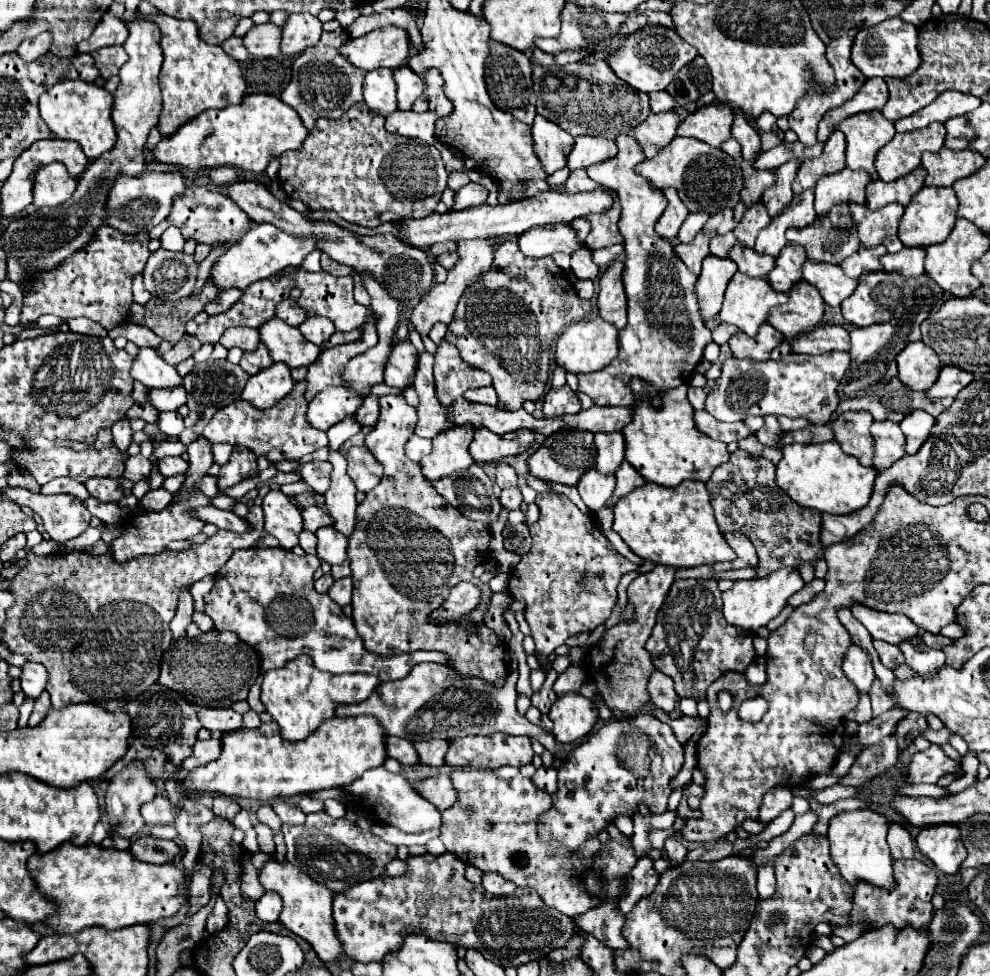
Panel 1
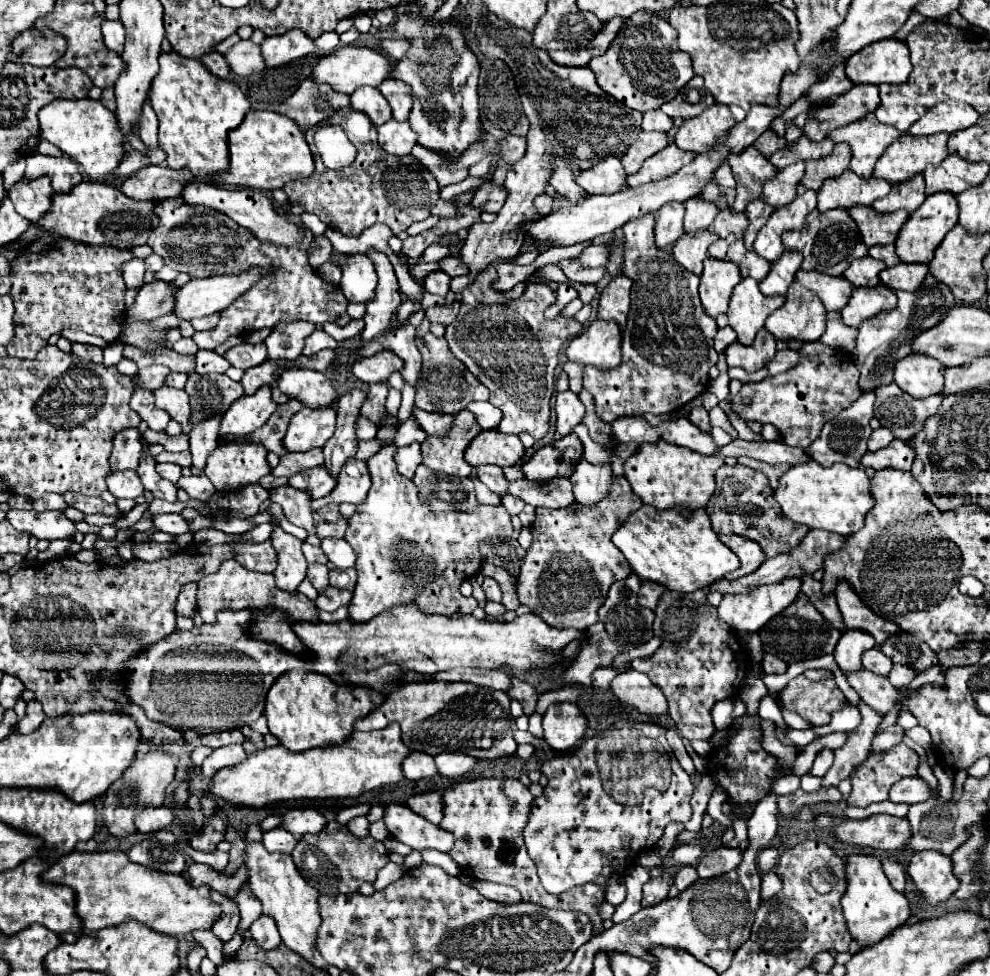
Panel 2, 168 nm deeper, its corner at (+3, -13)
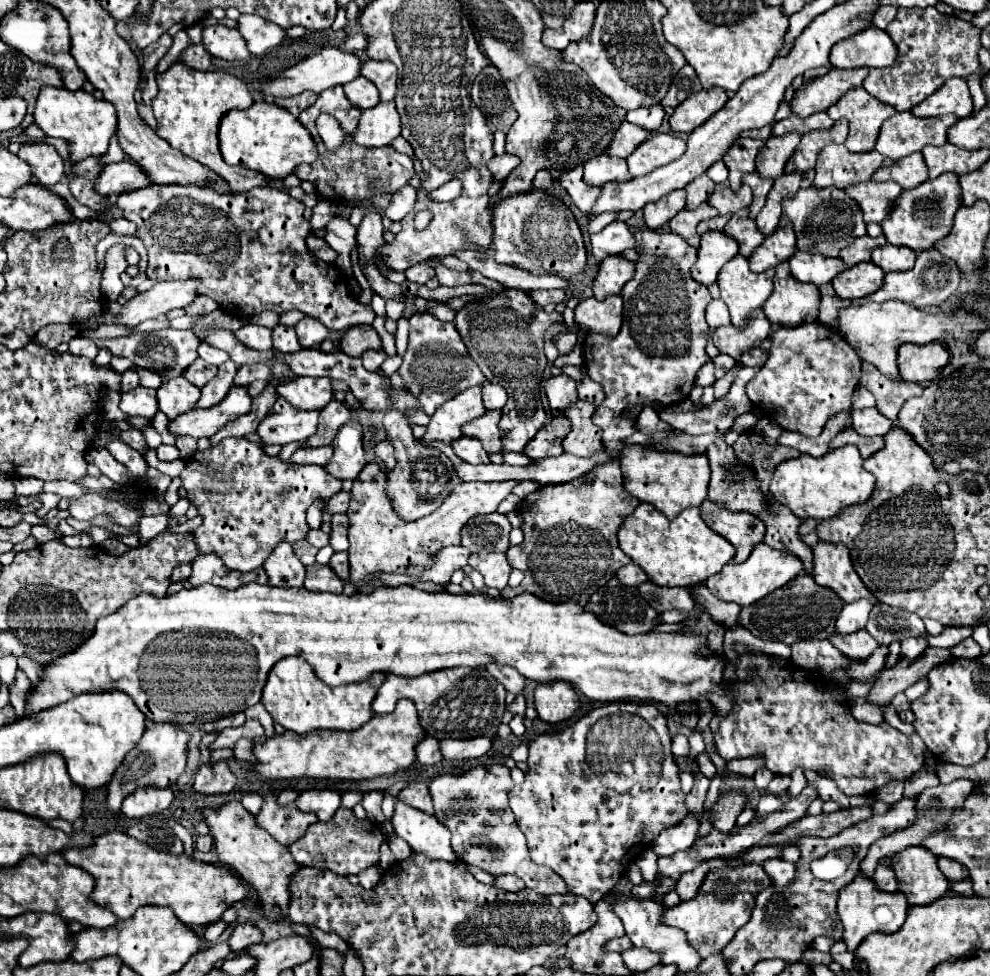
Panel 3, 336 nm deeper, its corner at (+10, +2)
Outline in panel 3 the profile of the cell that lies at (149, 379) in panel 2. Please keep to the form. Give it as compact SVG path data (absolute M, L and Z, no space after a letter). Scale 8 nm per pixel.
M129 368L123 376L121 376L121 392L127 392L129 388L135 388L139 386L139 376L133 368Z

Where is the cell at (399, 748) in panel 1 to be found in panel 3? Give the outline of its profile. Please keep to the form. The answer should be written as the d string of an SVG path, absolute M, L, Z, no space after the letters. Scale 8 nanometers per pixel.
M427 736L423 742L417 744L417 762L429 766L429 764L439 764L443 760L441 750L439 750L439 740L433 736Z

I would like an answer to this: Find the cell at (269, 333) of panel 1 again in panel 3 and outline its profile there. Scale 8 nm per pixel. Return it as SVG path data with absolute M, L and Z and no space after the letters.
M297 376L289 384L279 386L279 394L289 400L289 404L297 410L323 410L331 398L333 398L333 388L329 378L307 378L307 376Z

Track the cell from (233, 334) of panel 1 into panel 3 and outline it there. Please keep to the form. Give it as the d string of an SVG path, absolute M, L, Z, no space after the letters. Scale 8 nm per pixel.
M245 324L243 328L239 328L237 332L237 338L253 348L253 350L271 350L273 344L271 344L271 328L265 328L265 326L255 326L255 324Z

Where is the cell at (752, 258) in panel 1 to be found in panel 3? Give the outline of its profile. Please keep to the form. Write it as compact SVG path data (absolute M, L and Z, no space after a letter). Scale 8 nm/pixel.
M743 208L739 212L735 212L731 216L731 220L727 222L725 230L723 230L727 236L735 238L739 242L739 254L749 258L751 252L763 242L763 234L759 232L757 224L753 218L749 218L749 208Z

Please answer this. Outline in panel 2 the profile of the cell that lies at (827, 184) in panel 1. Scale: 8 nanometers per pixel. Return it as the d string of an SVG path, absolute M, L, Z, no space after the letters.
M848 169L840 177L822 183L818 189L818 209L828 211L836 207L850 209L854 205L872 205L872 201L886 197L890 189L890 183L882 179L860 179Z

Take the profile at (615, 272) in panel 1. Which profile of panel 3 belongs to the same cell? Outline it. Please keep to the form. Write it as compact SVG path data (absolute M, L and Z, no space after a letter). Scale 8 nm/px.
M609 256L601 262L599 272L593 280L593 296L603 300L609 294L619 294L621 288L633 278L635 264L623 256Z

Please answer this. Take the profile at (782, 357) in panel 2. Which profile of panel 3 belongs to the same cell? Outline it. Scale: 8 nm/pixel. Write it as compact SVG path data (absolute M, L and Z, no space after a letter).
M751 348L749 352L745 352L737 360L737 364L741 364L741 366L763 366L765 360L767 360L767 354L765 352L761 352L759 348Z

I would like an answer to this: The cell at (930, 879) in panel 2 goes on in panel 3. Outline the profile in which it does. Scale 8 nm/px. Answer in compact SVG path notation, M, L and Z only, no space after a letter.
M921 846L905 848L891 860L899 888L909 906L925 906L947 896L949 880L937 868L937 858Z

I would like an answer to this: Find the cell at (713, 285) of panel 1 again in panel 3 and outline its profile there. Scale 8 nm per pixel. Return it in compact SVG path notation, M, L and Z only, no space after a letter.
M707 232L701 236L697 262L691 268L693 280L711 286L717 282L717 274L731 258L739 254L739 244L723 232Z

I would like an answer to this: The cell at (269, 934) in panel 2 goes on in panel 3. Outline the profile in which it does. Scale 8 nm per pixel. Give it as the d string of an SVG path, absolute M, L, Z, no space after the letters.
M237 924L229 936L229 948L231 952L239 954L251 944L257 944L261 940L263 940L263 934L259 928L255 928L253 924Z

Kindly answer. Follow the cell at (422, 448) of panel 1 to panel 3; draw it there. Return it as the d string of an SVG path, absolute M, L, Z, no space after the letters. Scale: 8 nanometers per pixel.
M383 440L375 446L375 458L387 468L393 470L395 468L395 458L393 458L393 446L389 440Z

